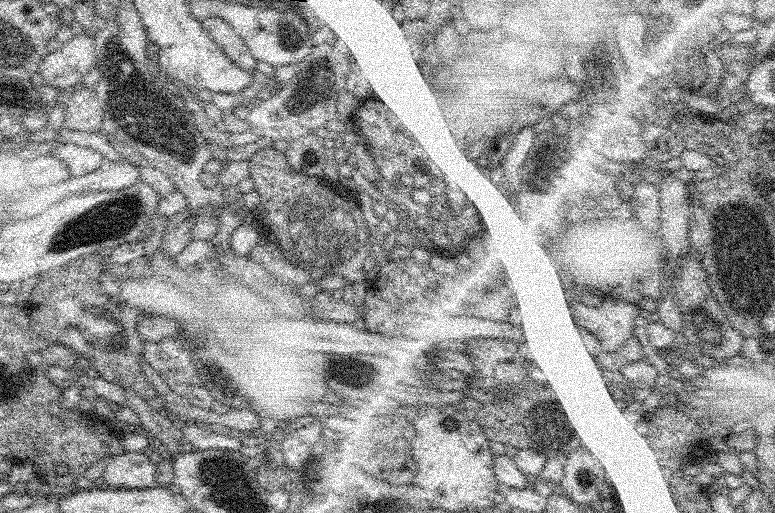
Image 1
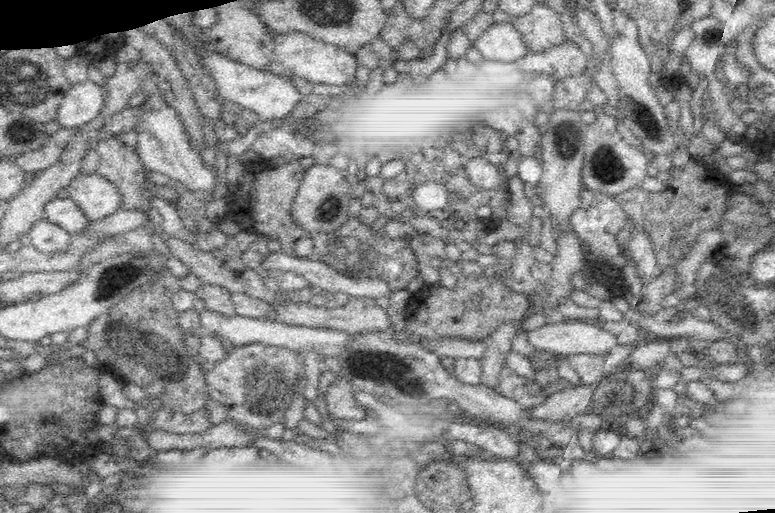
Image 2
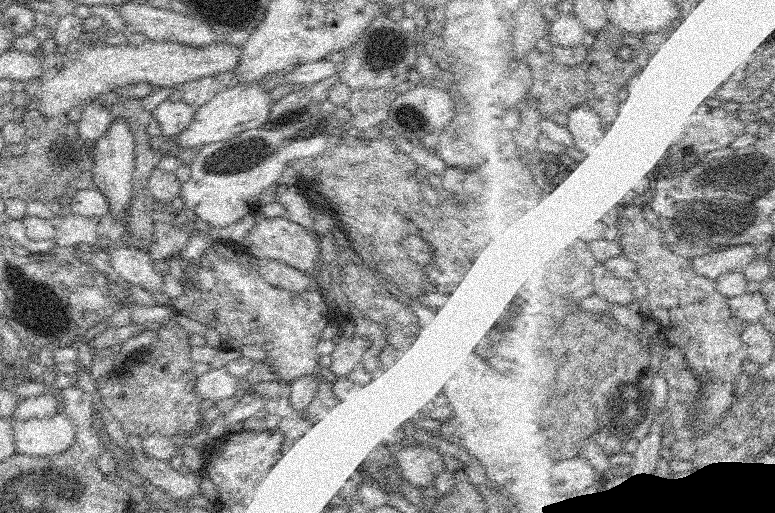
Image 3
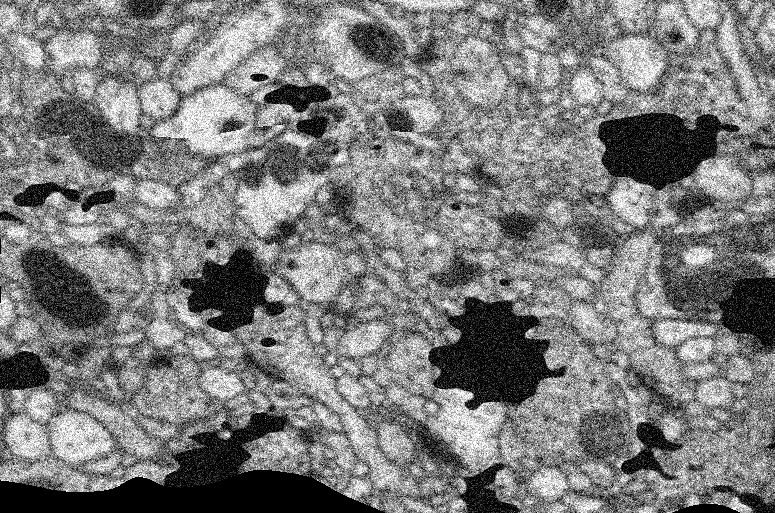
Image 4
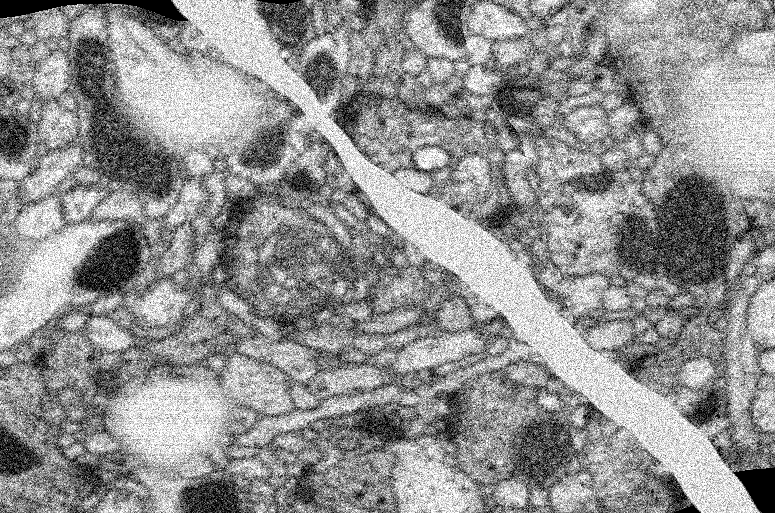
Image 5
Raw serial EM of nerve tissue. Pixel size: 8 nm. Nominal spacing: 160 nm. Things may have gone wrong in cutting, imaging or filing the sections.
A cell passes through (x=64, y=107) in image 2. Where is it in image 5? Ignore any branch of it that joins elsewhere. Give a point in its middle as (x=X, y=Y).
(x=52, y=81)

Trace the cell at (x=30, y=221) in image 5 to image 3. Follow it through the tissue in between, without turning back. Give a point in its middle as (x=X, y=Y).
(x=178, y=118)

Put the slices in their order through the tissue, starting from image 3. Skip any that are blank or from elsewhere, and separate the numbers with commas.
3, 4, 5, 1, 2

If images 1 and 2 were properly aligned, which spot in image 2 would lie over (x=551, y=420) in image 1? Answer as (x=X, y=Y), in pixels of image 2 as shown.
(x=618, y=399)

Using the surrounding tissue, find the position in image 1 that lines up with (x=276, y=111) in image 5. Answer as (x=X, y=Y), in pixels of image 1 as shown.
(x=294, y=96)

